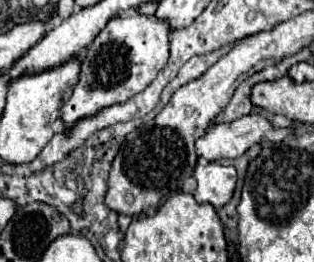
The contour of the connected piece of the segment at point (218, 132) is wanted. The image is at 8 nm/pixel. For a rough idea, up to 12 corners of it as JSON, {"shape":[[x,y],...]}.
{"shape":[[250,113],[214,125],[196,141],[198,157],[240,157],[264,139],[280,143],[296,131]]}

